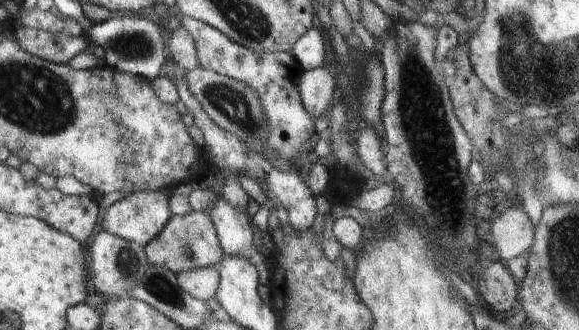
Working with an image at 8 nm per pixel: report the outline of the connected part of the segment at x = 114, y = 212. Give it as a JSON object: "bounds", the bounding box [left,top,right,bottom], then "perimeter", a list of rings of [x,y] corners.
{"bounds":[101,190,172,246],"perimeter":[[[138,190],[131,194],[114,198],[107,202],[107,211],[103,217],[101,225],[105,231],[121,237],[121,239],[136,243],[138,246],[144,246],[155,239],[161,229],[165,227],[165,223],[172,217],[171,209],[169,209],[169,196],[171,191],[143,191]]]}

